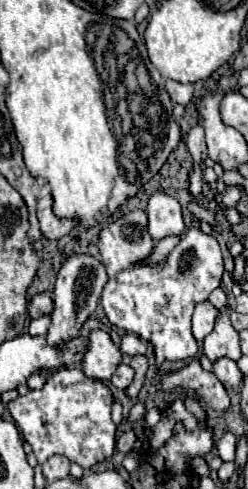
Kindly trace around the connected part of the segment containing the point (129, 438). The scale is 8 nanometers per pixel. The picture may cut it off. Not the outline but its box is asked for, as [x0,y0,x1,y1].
[116,430,136,452]

